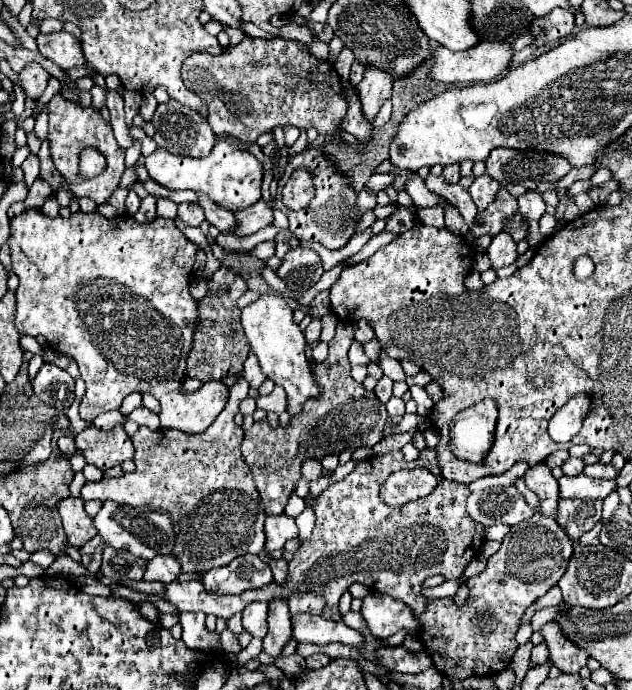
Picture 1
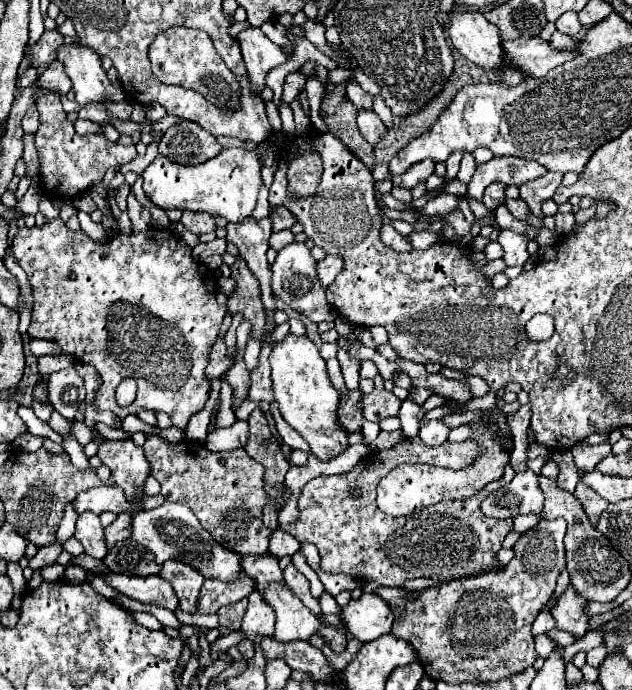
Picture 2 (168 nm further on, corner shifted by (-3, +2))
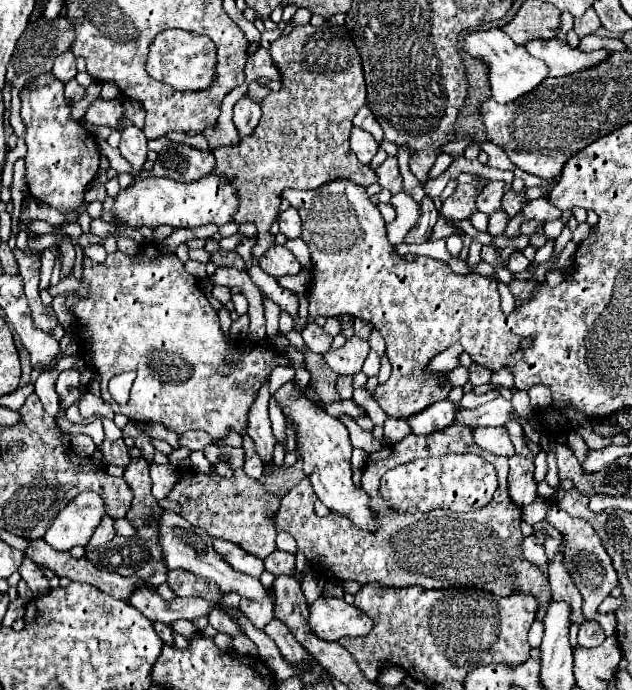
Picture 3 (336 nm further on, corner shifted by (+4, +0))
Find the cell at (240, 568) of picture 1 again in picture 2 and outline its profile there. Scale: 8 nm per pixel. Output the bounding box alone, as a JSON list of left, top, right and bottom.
[198,573,254,613]

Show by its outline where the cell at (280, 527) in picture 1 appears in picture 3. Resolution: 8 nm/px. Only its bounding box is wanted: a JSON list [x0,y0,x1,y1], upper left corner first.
[265,549,295,577]

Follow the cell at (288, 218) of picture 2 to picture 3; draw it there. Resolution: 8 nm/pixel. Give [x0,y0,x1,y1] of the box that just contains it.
[277,207,301,239]

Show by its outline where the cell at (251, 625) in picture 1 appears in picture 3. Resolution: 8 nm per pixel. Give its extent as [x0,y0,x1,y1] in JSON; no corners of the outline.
[241,599,273,629]

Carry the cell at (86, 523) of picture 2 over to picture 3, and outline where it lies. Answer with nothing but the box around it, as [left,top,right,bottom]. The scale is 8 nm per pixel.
[85,515,115,551]

